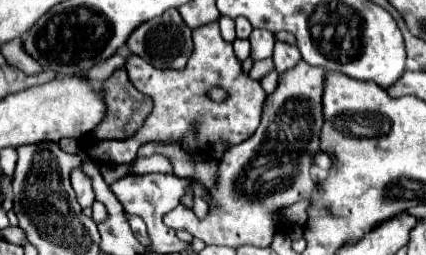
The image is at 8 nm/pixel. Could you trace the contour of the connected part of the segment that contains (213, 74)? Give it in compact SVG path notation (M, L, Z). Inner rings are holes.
M217 21L207 23L203 27L193 29L193 53L187 61L185 69L155 69L139 55L131 55L127 59L127 73L131 83L143 95L153 95L153 111L145 119L143 127L129 139L113 139L113 141L91 141L85 145L85 151L97 163L131 163L137 155L137 149L149 141L157 143L177 143L187 151L209 151L215 143L223 143L233 147L245 139L249 139L259 127L261 107L267 97L261 83L251 79L237 59L233 45L227 43L221 33ZM219 87L227 93L223 101L213 101L209 91Z

